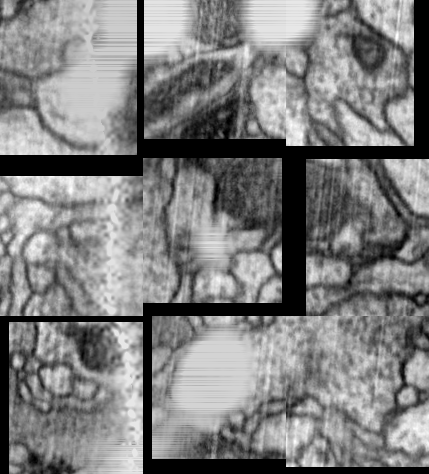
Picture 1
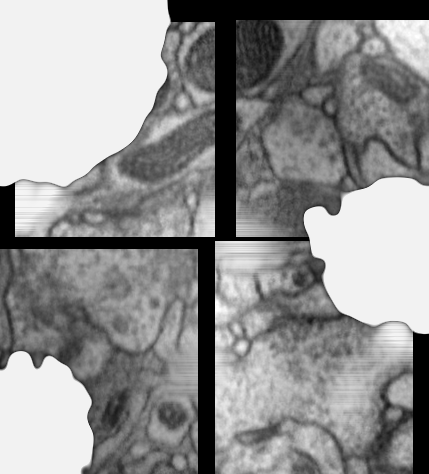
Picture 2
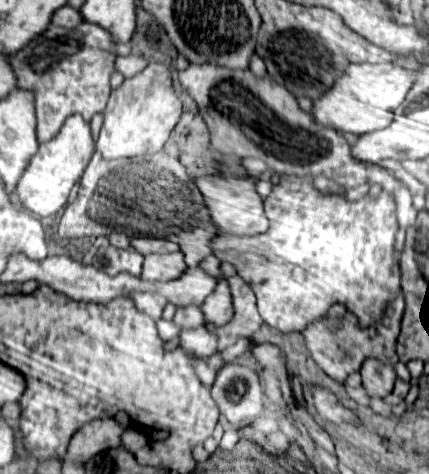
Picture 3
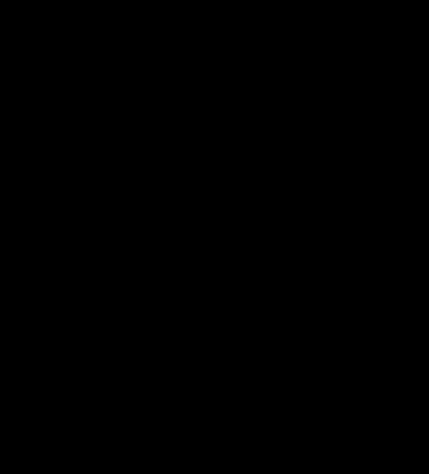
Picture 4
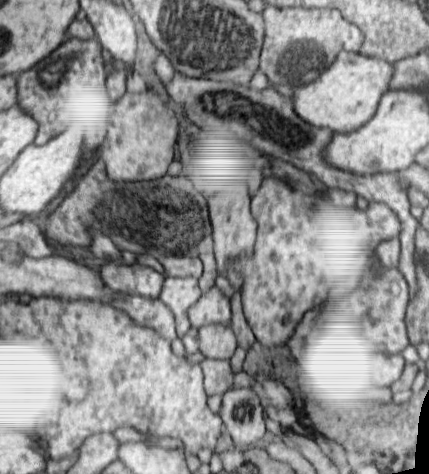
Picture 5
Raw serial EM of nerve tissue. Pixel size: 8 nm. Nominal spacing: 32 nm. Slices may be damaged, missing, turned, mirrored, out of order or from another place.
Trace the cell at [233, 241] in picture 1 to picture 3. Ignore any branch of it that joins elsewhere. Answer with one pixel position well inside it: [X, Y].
[147, 245]

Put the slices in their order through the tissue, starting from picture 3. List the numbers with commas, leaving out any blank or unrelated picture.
3, 2, 5, 1

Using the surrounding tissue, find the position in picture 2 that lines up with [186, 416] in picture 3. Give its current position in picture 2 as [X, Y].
[223, 425]

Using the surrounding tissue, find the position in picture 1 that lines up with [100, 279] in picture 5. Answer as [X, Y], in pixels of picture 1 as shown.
[352, 274]

